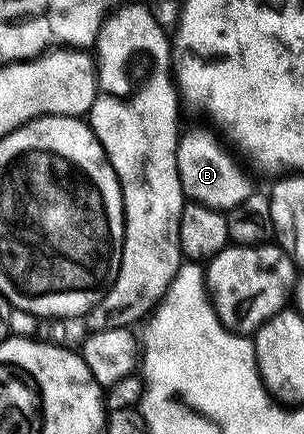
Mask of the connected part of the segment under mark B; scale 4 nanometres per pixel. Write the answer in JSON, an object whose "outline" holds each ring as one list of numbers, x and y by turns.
{"outline":[[193,131,178,138,177,168,186,200,202,203,204,207,228,213,241,206,251,194,249,179,241,172,240,165,205,131]]}

